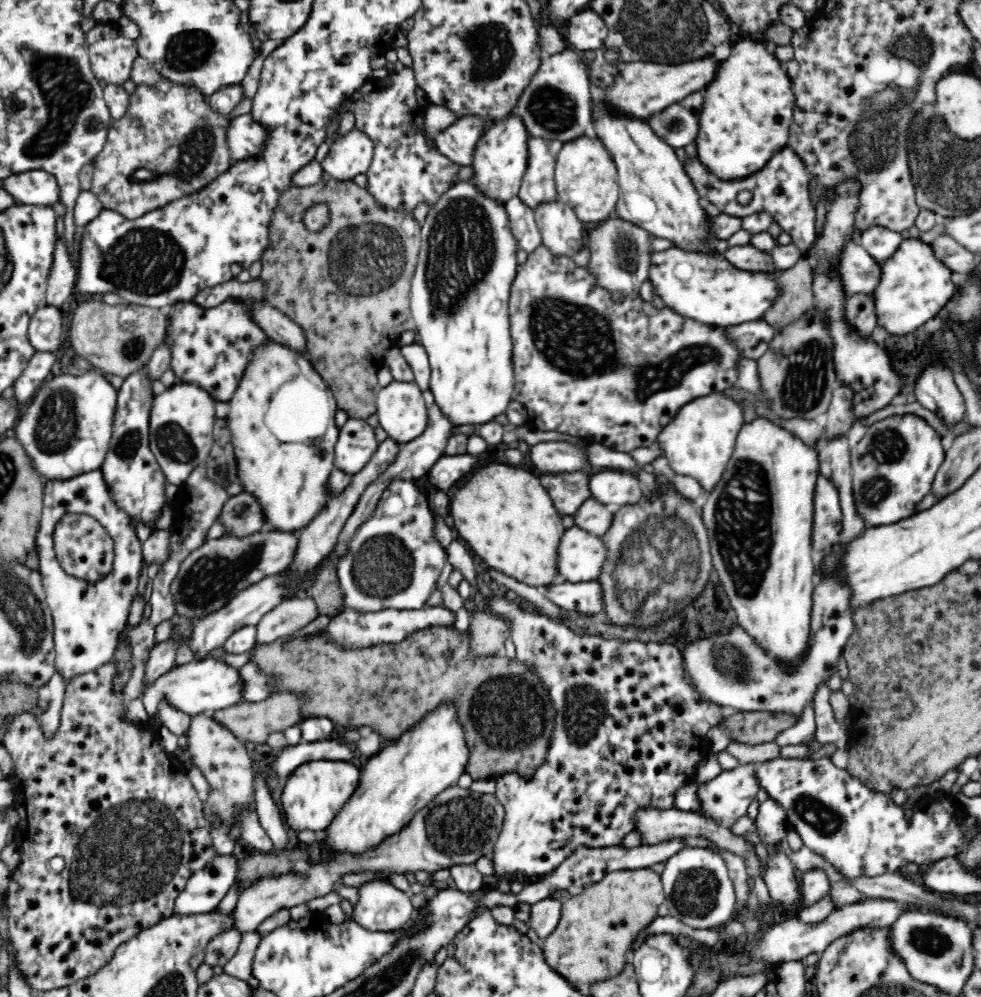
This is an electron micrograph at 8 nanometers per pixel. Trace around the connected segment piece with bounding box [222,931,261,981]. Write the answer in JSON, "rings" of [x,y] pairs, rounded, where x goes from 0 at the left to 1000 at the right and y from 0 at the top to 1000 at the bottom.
{"rings":[[[259,934],[247,935],[245,949],[241,957],[226,969],[227,975],[249,984],[257,980],[257,966],[265,942],[265,938]]]}

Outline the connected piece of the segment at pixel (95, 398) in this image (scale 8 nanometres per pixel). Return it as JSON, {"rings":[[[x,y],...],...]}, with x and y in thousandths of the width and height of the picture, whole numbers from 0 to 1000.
{"rings":[[[90,372],[83,377],[60,375],[47,381],[37,392],[33,402],[18,418],[13,436],[24,448],[41,482],[69,481],[103,469],[114,439],[114,423],[118,411],[120,386],[103,372]]]}

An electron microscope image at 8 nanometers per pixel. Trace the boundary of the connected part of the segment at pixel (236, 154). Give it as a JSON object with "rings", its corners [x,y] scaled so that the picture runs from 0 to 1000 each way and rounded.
{"rings":[[[247,114],[235,120],[230,128],[230,145],[239,163],[267,152],[271,131],[257,116]]]}

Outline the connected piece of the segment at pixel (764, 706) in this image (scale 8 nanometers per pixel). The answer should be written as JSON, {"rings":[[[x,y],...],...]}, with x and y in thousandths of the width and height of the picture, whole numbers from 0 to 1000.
{"rings":[[[849,560],[838,566],[839,579],[832,585],[828,598],[824,658],[813,672],[796,674],[794,666],[778,654],[754,627],[736,638],[724,638],[703,643],[695,650],[695,661],[716,700],[734,708],[744,708],[756,714],[804,714],[817,716],[838,682],[854,674],[854,659],[859,656],[862,642],[871,634],[870,617],[864,611],[867,593],[848,579]]]}

